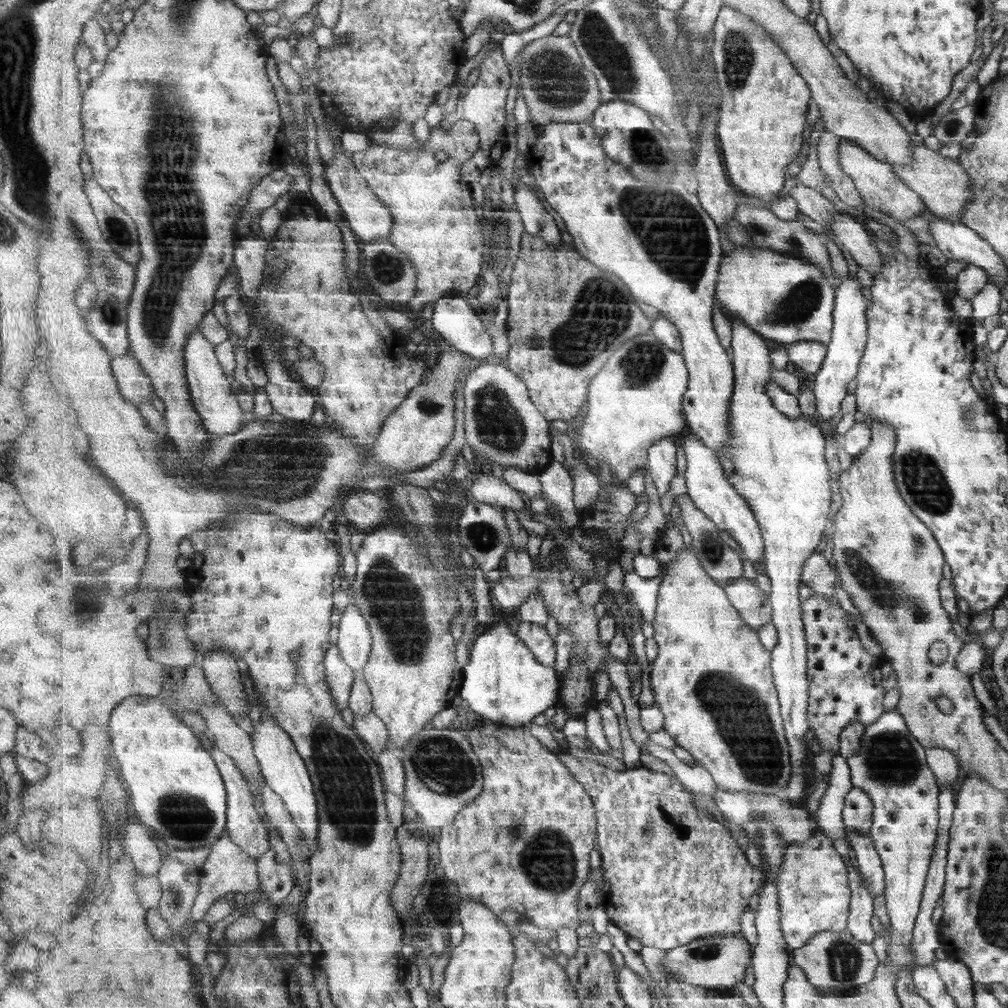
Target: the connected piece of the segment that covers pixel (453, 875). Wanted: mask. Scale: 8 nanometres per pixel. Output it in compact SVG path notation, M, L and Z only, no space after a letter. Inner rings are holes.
M487 720L485 726L475 726L475 728L471 726L465 732L482 764L485 790L481 792L481 796L473 804L469 804L467 808L463 808L459 812L459 816L455 820L457 824L453 824L449 832L445 830L443 836L441 836L443 840L440 839L438 842L444 873L447 874L447 878L457 882L463 899L480 902L487 906L487 908L490 908L495 914L503 914L505 910L515 911L520 914L521 919L527 920L539 928L549 928L557 932L563 927L573 928L573 930L579 928L581 923L580 890L590 880L593 869L590 865L590 859L592 852L597 850L598 842L598 818L592 796L585 790L584 785L580 784L576 777L569 772L568 765L556 753L553 753L551 749L545 748L545 745L541 744L541 741L525 727L507 727L502 723L495 724L495 722Z

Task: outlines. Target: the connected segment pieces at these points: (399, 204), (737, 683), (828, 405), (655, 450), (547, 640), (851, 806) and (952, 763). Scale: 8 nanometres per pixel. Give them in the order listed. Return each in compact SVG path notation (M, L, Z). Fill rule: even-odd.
M458 120L445 130L440 126L430 126L426 142L418 141L422 149L404 152L370 142L369 150L353 155L354 164L360 174L368 181L369 187L392 212L393 229L389 240L415 263L418 272L417 293L409 304L413 314L421 315L426 304L435 303L447 294L465 295L477 284L482 274L483 261L487 260L487 242L483 220L471 198L471 186L461 176L461 165L480 150L480 136L475 124L469 120ZM437 152L448 155L445 162L435 158Z
M692 545L684 548L675 557L671 564L664 566L666 571L658 592L658 607L656 619L652 626L654 628L654 638L658 645L658 656L650 666L651 689L654 692L657 705L661 707L665 715L664 728L674 739L674 742L686 748L696 758L697 764L704 766L711 772L718 788L730 790L731 792L756 792L757 794L782 794L792 779L791 748L788 737L784 729L784 718L781 715L780 696L772 672L772 652L765 649L761 644L760 637L756 629L751 628L740 615L740 612L729 600L726 590L717 582L706 570L700 558L692 550Z
M854 269L850 277L840 284L837 290L837 307L834 312L834 329L832 342L828 344L828 355L822 364L821 370L814 378L814 391L817 399L817 413L823 420L832 420L839 415L841 402L849 394L849 382L852 381L859 370L860 358L867 342L867 316L866 308L868 298L866 290L856 280Z
M662 439L649 450L647 468L651 471L660 496L671 490L671 482L677 476L678 441Z
M520 621L516 631L517 637L533 652L541 665L555 667L557 648L555 639L549 636L547 628L540 624Z
M850 786L843 811L846 828L852 828L863 836L868 836L872 819L872 802L870 796L859 788Z
M924 748L924 757L939 790L952 789L959 774L956 756L949 749Z

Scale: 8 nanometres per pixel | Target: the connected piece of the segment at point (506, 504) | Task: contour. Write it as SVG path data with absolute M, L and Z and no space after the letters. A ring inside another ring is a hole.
M483 476L476 478L470 486L476 501L483 501L496 507L511 510L528 509L527 498L520 490L515 490L504 477Z

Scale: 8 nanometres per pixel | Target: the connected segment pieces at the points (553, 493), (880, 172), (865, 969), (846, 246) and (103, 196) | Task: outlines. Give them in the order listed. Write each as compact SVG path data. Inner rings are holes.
M552 461L540 474L543 498L554 504L567 530L582 521L582 513L576 508L574 501L574 478L571 469L562 463Z
M842 138L839 149L839 157L841 157L841 168L845 170L845 174L849 175L853 182L855 190L861 198L864 206L877 209L884 212L887 216L902 221L905 224L914 217L921 215L926 207L921 204L919 196L915 195L899 178L893 174L891 166L888 163L883 163L875 160L873 156L864 152L853 142L847 138Z
M848 930L823 931L815 935L803 948L792 951L792 960L807 973L808 979L823 992L826 988L847 992L851 986L868 983L879 966L871 945L857 940Z
M839 212L831 224L832 236L839 243L852 262L853 267L866 270L870 276L881 272L882 262L878 249L871 241L871 234L862 226L860 220Z
M91 175L85 182L85 192L88 194L89 202L96 213L101 228L101 234L109 244L113 245L115 252L123 260L129 261L137 266L142 252L140 249L140 233L136 222L132 220L124 208L112 200Z

